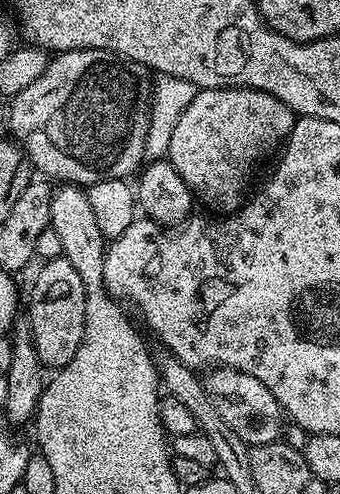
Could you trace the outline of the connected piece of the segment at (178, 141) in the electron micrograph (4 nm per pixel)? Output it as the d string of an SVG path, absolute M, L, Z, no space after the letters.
M236 87L231 89L203 89L195 93L191 103L187 105L186 110L183 111L182 115L179 117L179 121L175 124L175 131L171 134L167 159L175 167L175 171L179 171L179 175L183 175L183 179L189 184L190 189L193 190L194 194L196 194L200 200L202 197L207 204L214 205L215 208L221 209L217 211L239 209L247 197L247 192L245 193L245 184L248 183L249 176L253 173L253 164L255 164L256 161L263 160L268 153L274 152L273 154L276 154L278 150L284 146L285 138L289 136L289 132L293 129L294 120L295 115L292 111L279 99L275 99L275 95L267 95L258 89L238 89Z

